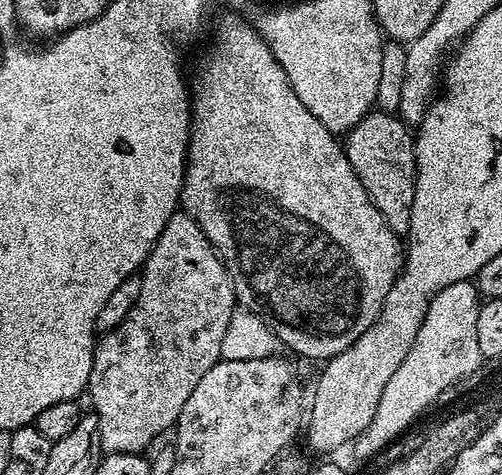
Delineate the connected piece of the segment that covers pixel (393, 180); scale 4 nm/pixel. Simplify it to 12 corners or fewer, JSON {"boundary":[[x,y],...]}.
{"boundary":[[400,116],[344,134],[363,191],[398,235],[411,227],[417,160]]}

